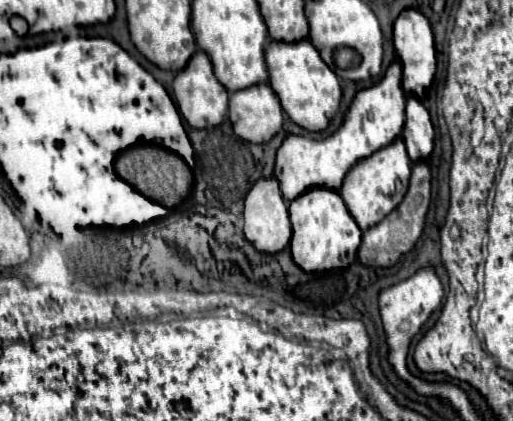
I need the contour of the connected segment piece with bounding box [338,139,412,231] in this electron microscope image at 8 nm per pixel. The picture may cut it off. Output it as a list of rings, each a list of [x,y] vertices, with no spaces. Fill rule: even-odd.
[[[396,139],[396,143],[382,147],[376,151],[376,155],[370,155],[368,159],[362,159],[352,167],[352,171],[346,175],[340,195],[354,217],[356,225],[362,231],[368,231],[370,227],[378,225],[388,213],[392,213],[404,199],[410,183],[410,173],[412,173],[412,161],[408,159],[408,153],[404,151],[404,141]]]

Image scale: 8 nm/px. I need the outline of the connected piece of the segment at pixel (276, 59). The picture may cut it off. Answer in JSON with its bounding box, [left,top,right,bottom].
[268,39,342,131]

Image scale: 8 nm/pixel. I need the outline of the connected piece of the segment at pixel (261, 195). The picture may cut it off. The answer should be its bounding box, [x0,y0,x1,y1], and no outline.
[244,179,292,253]

